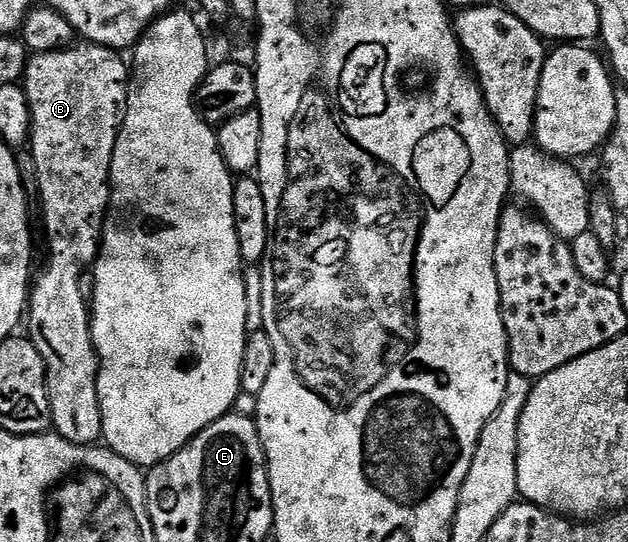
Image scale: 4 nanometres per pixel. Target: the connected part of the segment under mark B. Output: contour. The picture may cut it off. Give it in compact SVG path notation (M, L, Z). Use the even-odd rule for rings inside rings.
M79 41L70 49L64 51L45 52L36 54L28 62L27 70L21 80L21 86L27 92L27 104L31 110L31 137L29 150L37 161L37 175L40 177L39 199L43 203L43 227L47 230L47 264L43 272L38 272L33 286L29 292L29 323L31 331L29 337L37 345L41 357L47 366L47 396L51 402L51 421L54 434L60 435L65 441L95 445L103 439L103 422L101 421L101 405L97 397L97 377L99 376L99 354L95 352L95 342L91 336L91 312L89 299L85 294L85 287L79 282L83 279L83 270L94 268L95 260L99 257L99 242L103 239L103 222L107 220L107 206L111 200L111 162L113 149L117 145L119 126L123 124L123 115L127 111L127 92L129 90L129 63L123 60L120 52L112 47L102 47L96 43Z

